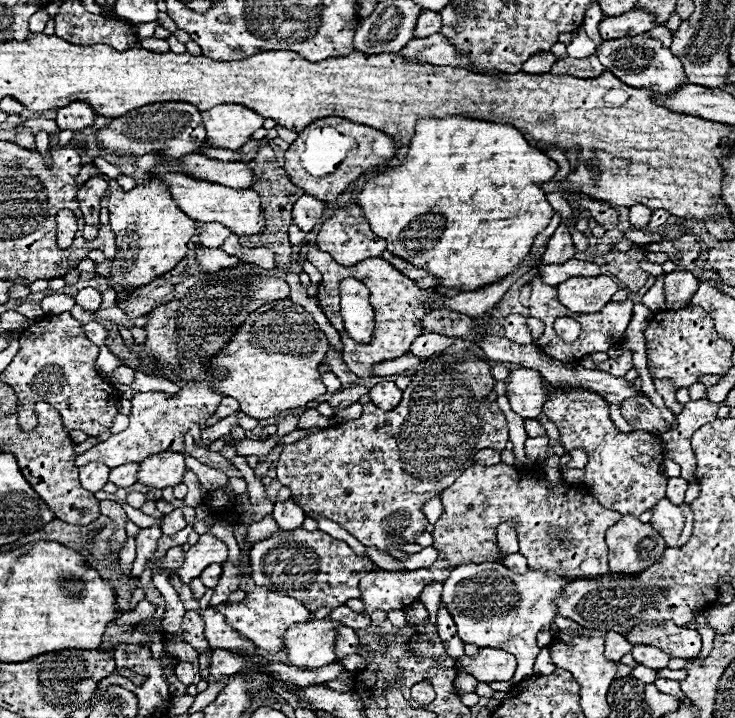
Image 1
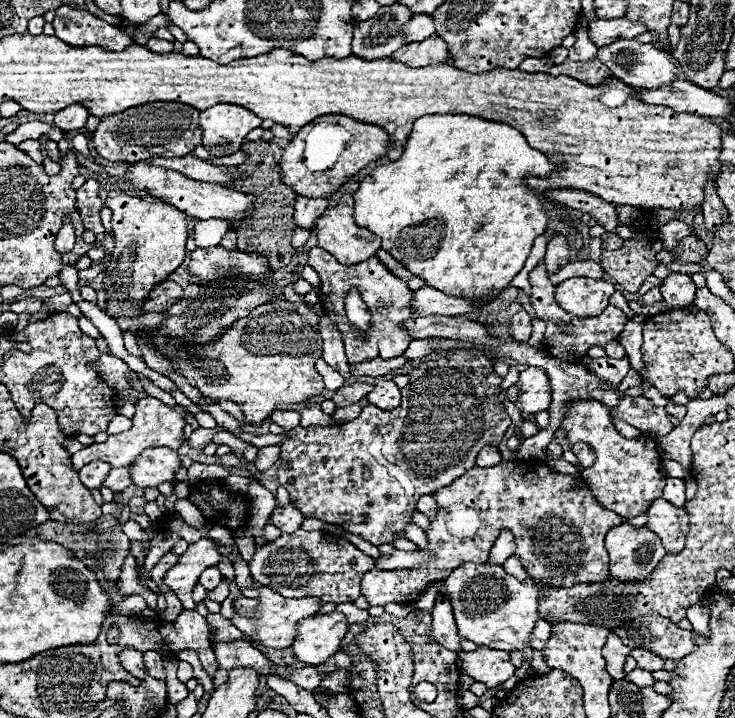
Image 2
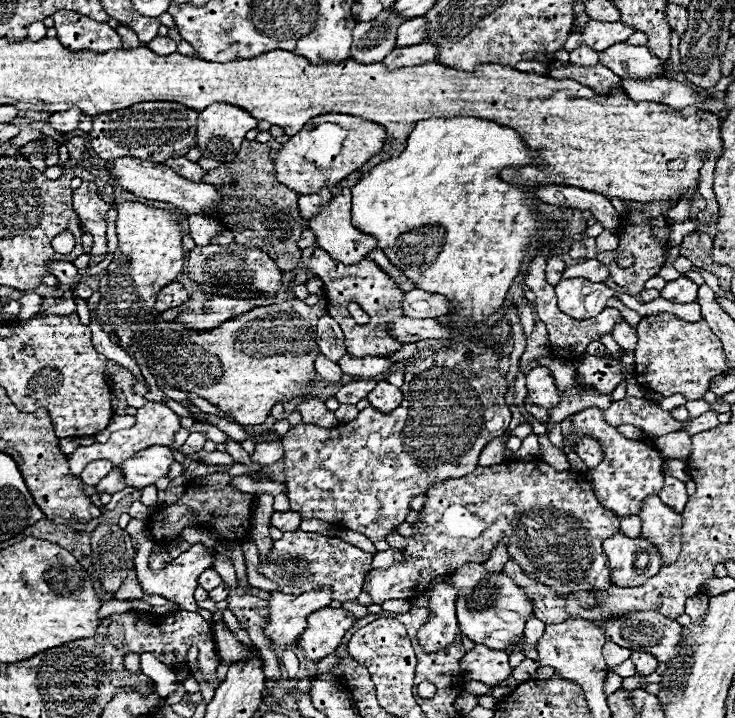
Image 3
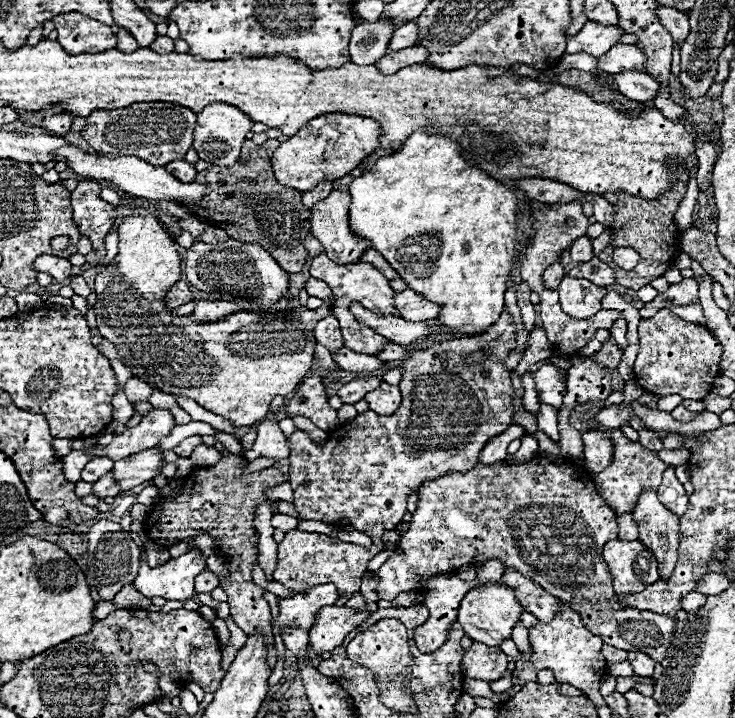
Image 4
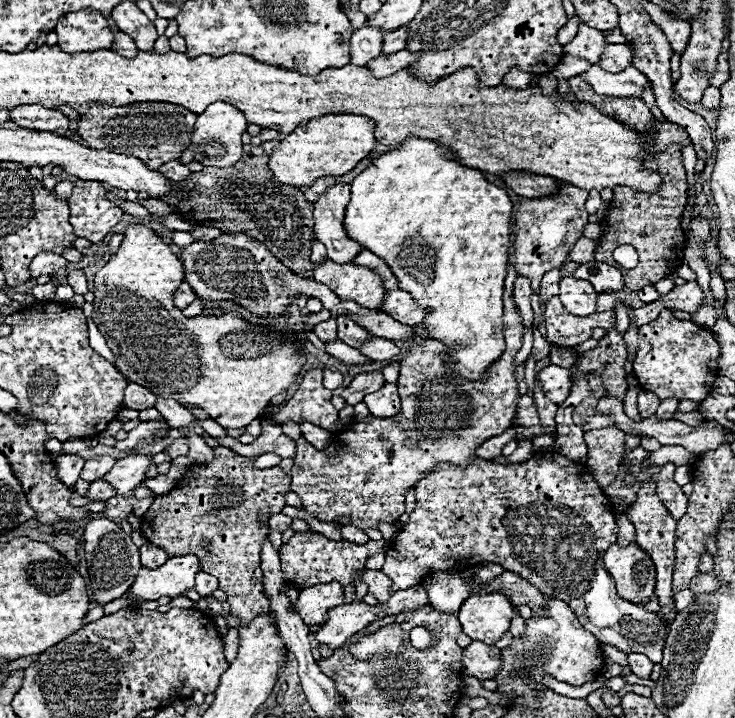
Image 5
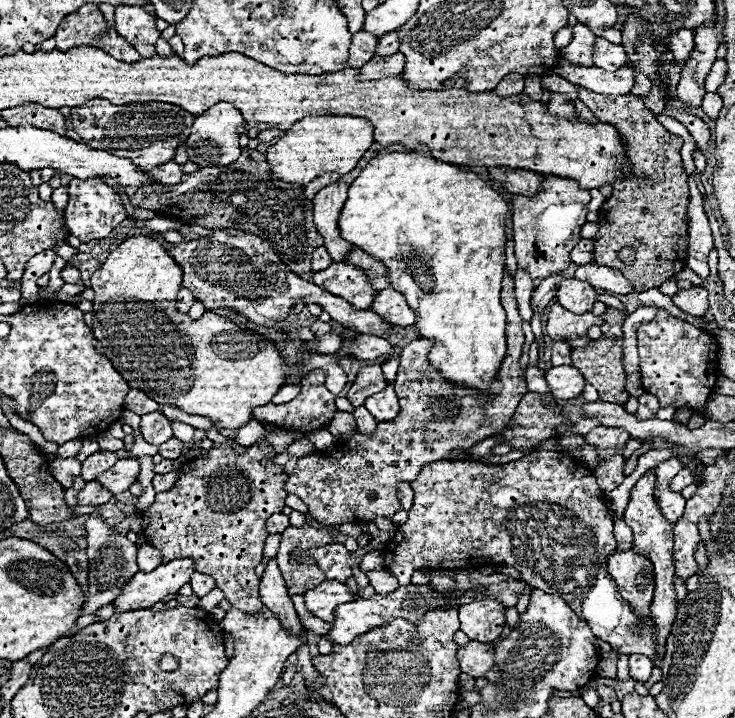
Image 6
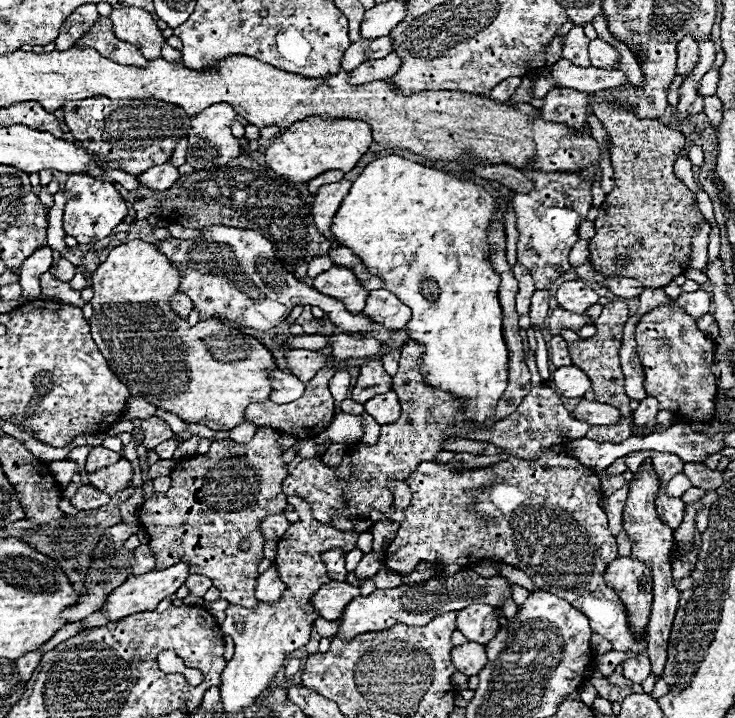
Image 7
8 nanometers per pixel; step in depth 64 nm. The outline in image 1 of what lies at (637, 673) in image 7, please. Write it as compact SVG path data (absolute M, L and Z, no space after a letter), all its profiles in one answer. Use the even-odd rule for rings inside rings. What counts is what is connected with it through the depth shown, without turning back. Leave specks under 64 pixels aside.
M634 646L632 648L632 656L634 656L634 660L638 664L648 666L648 668L654 668L654 670L666 668L668 666L668 660L670 660L670 656L664 654L656 646Z

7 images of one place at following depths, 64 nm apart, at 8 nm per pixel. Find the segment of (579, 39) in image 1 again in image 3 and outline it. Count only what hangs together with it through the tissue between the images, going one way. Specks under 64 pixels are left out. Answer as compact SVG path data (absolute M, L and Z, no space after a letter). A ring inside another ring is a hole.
M580 46L574 52L570 52L570 62L580 66L594 66L598 64L598 52L590 50L588 46Z

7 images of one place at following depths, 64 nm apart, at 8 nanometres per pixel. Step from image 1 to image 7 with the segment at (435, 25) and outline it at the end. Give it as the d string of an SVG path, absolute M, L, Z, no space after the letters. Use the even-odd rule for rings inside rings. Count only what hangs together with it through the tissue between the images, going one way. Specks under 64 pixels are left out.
M382 36L382 38L376 38L376 40L372 40L372 44L370 44L370 48L368 48L368 54L372 56L372 58L384 58L384 56L388 56L388 54L392 54L394 50L392 50L392 38L390 36Z

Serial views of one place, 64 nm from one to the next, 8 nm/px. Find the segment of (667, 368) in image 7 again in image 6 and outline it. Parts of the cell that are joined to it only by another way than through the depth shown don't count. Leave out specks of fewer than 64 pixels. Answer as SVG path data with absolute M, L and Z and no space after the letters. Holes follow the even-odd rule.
M658 310L654 320L638 328L638 354L640 376L646 392L656 394L660 406L672 404L674 408L690 406L692 412L702 414L708 396L714 390L718 378L718 344L712 334L694 324L670 316L666 310Z

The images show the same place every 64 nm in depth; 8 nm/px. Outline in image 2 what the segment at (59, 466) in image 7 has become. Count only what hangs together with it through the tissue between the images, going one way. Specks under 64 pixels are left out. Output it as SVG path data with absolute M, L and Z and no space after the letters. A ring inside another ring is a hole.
M146 396L146 398L140 398L136 402L136 414L132 416L132 428L126 430L126 432L120 432L120 434L112 434L108 436L108 440L104 444L90 444L86 446L84 450L76 452L72 456L72 466L76 470L80 470L80 466L86 466L88 462L92 460L102 460L102 462L108 462L110 466L118 468L118 466L128 466L132 464L144 450L148 448L158 448L158 446L166 446L166 448L172 448L172 450L178 450L182 446L182 430L184 426L188 424L184 414L188 414L188 410L184 406L176 406L176 408L170 408L168 404L160 402L158 398L154 396Z

